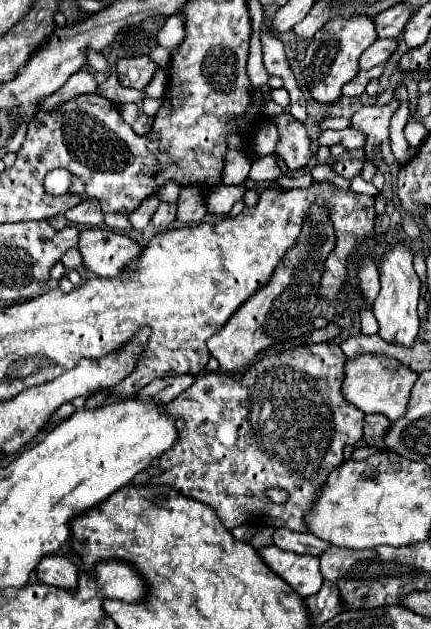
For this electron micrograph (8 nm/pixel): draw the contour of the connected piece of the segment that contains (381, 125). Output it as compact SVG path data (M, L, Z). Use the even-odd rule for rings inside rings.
M393 98L385 106L377 106L377 104L365 106L351 118L353 128L367 134L367 144L365 144L367 154L371 154L377 144L381 144L383 140L389 138L389 120L395 114L395 110L399 108L399 104L401 104L401 100Z

